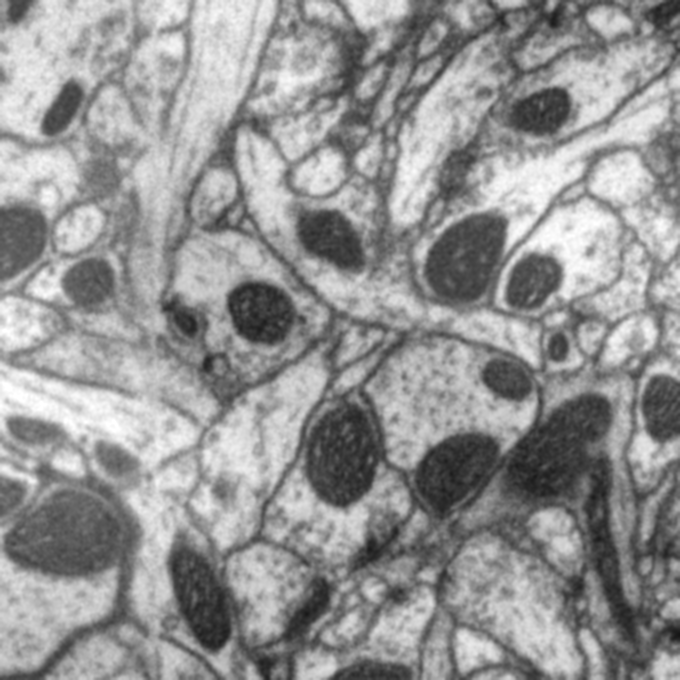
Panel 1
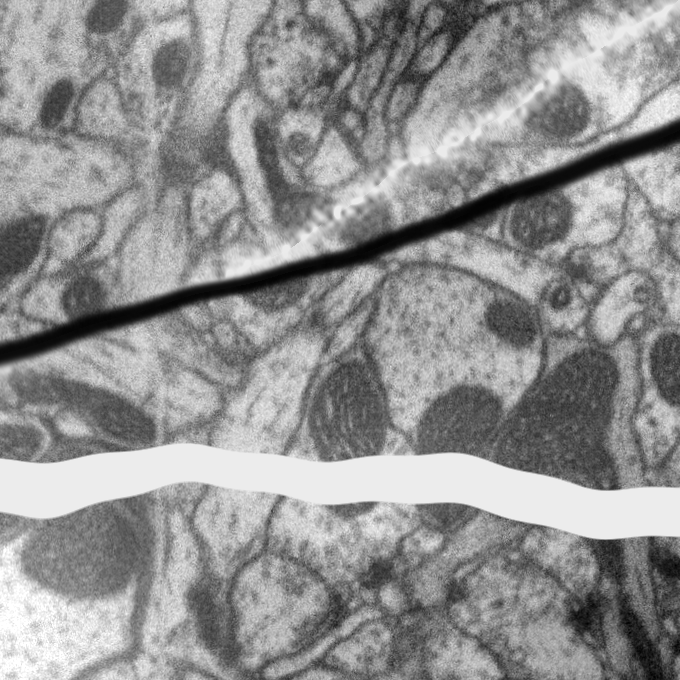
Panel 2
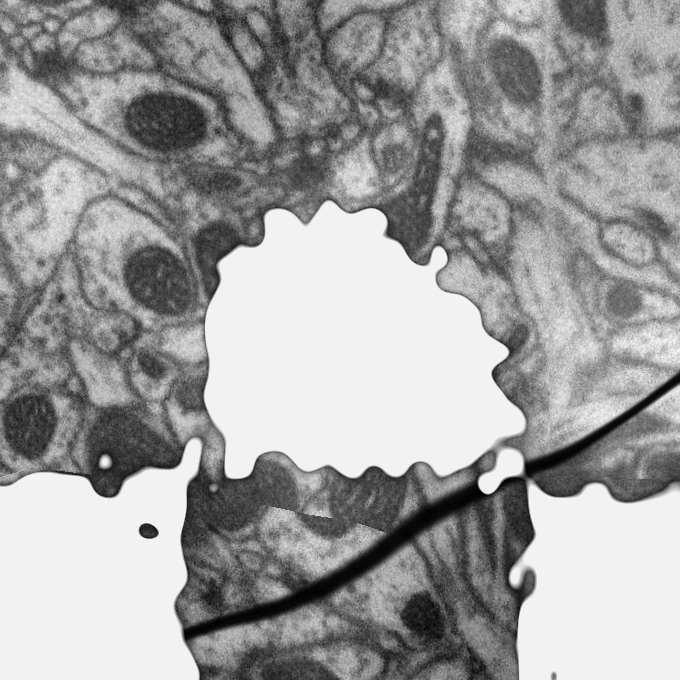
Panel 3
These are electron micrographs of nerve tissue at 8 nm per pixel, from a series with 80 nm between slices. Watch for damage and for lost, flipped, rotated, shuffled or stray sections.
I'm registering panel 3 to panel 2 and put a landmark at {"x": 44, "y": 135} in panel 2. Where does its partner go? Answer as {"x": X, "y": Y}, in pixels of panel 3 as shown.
{"x": 652, "y": 144}

